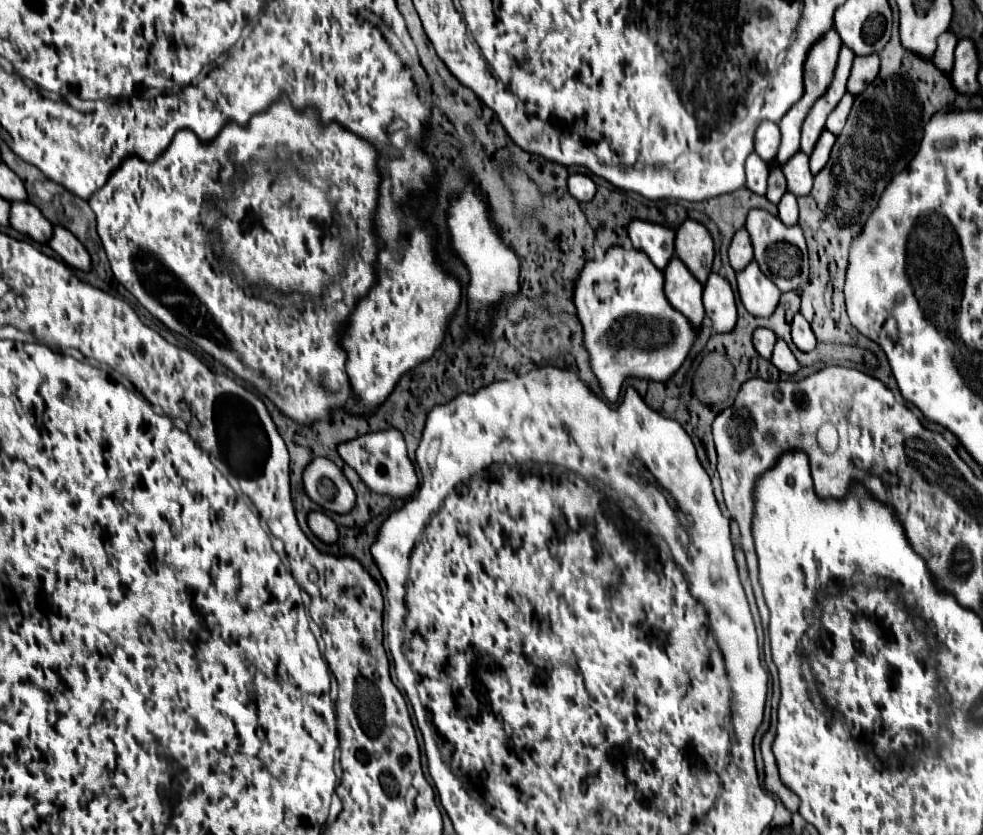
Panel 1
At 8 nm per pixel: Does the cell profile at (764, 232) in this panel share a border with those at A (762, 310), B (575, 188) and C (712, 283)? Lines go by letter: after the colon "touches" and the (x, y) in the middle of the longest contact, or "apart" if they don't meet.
A: touches (767, 276)
B: apart
C: apart

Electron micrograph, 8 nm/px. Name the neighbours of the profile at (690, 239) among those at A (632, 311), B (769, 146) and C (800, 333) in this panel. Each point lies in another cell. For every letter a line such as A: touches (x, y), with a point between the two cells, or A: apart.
A: apart
B: apart
C: apart

